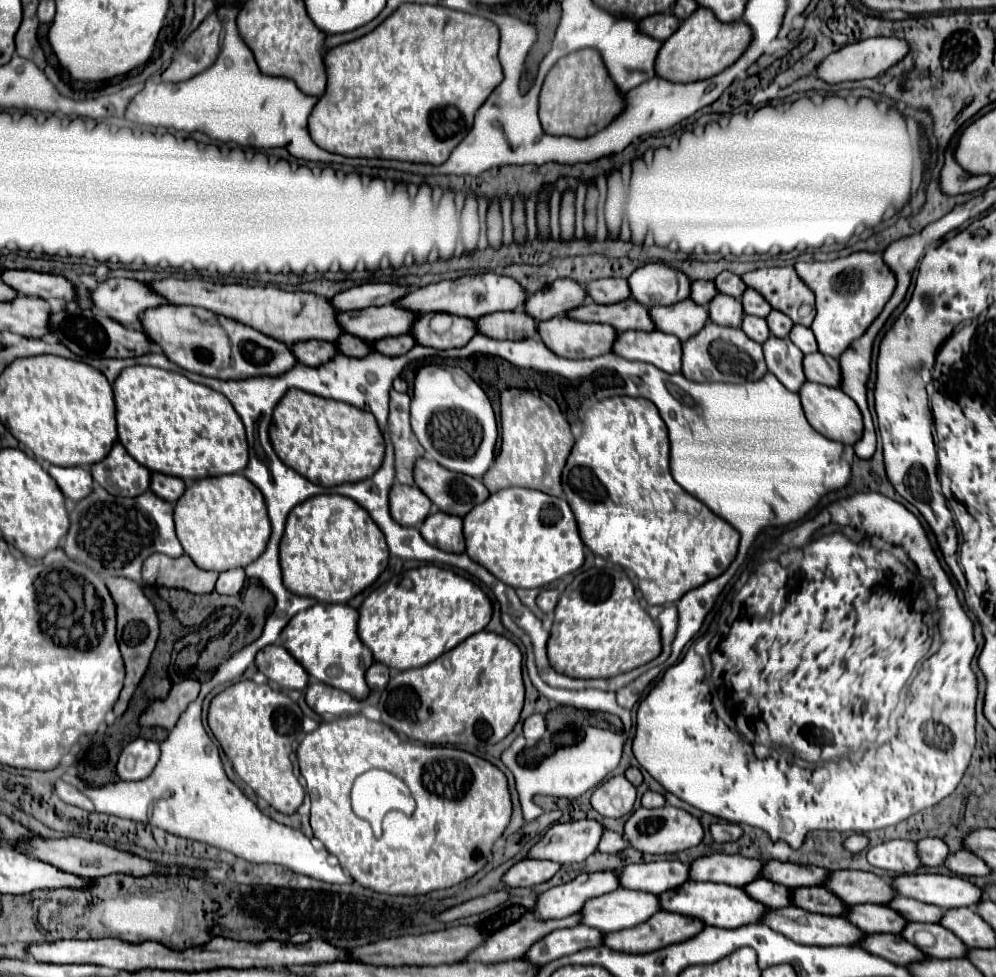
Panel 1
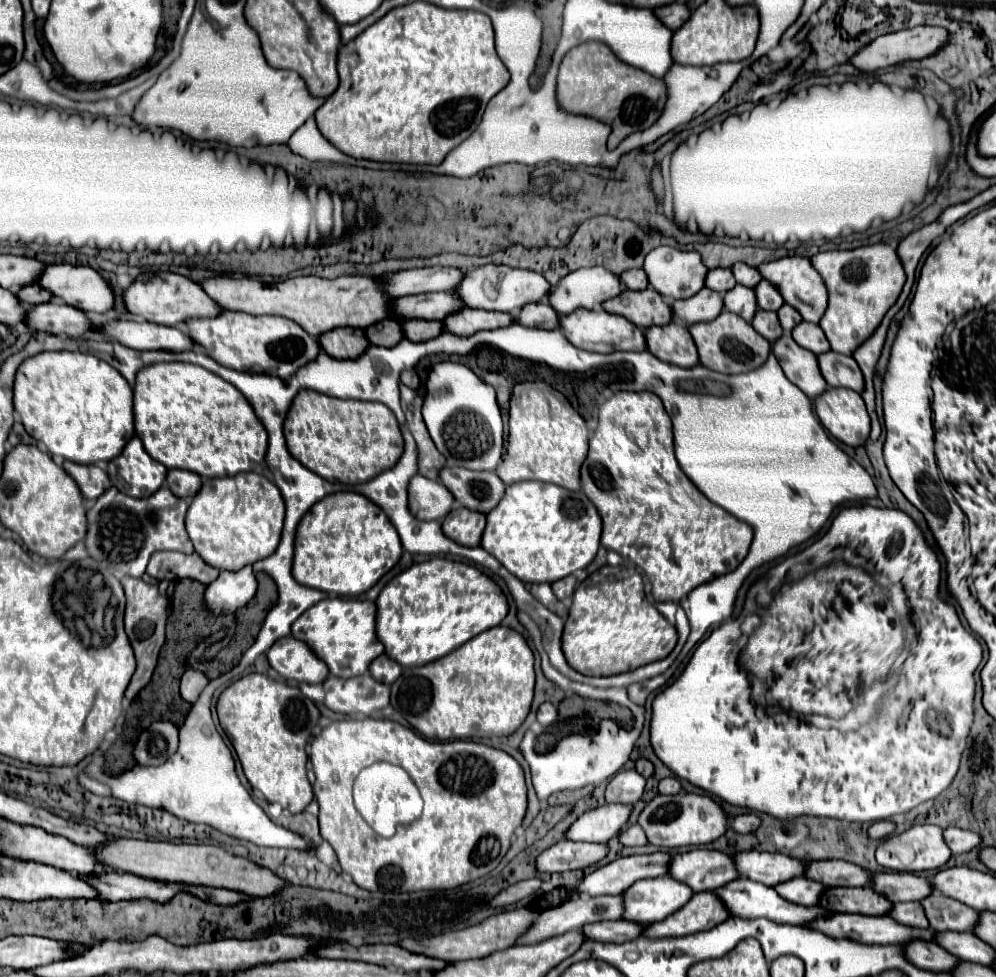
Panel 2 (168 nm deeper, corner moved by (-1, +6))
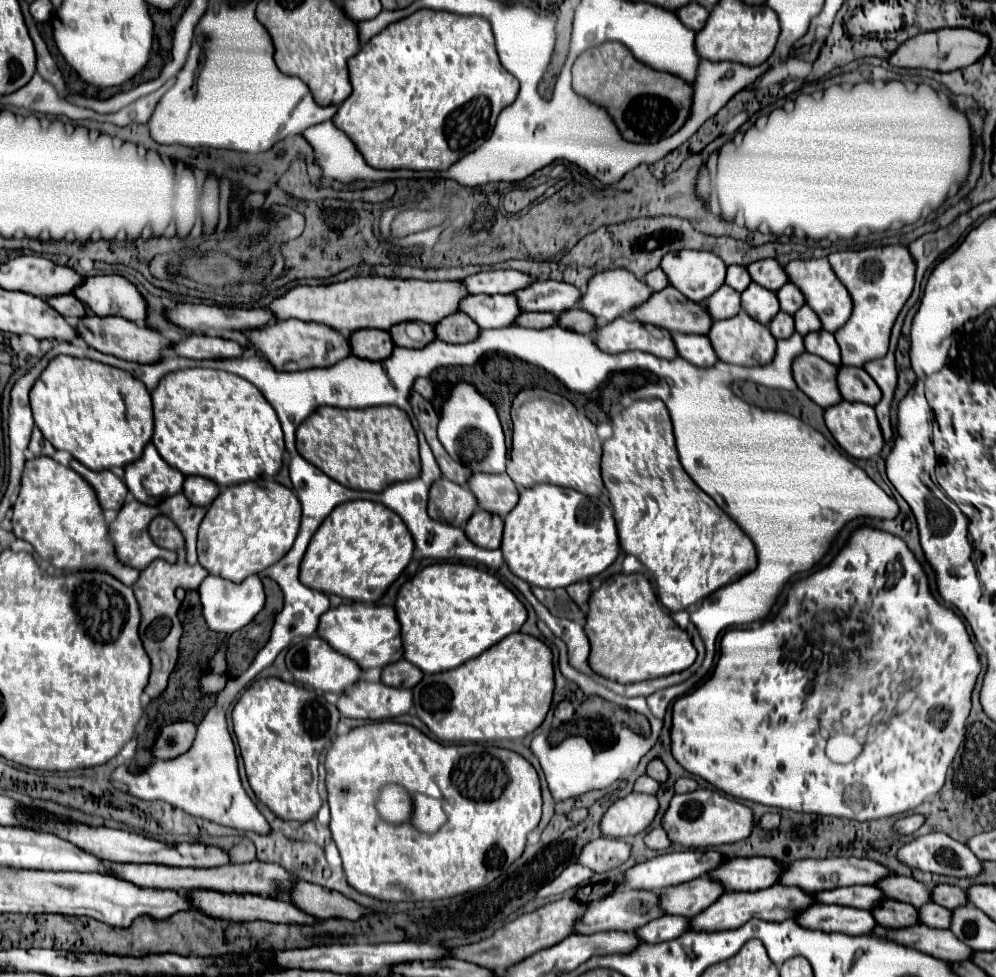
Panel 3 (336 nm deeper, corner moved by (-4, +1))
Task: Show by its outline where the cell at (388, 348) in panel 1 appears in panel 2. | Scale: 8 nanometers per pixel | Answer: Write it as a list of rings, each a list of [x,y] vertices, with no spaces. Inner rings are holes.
[[[406,319],[404,321],[404,333],[406,339],[412,341],[428,341],[444,333],[444,323],[442,321],[428,321],[428,319]]]

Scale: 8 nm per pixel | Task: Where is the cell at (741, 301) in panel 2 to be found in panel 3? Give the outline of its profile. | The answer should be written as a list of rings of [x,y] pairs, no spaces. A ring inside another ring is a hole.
[[[751,282],[741,294],[741,308],[761,324],[769,324],[771,318],[779,312],[779,302],[775,292]]]

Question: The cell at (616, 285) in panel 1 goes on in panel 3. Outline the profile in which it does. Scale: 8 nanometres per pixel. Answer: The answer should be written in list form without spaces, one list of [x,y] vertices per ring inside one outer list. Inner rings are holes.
[[[655,268],[655,270],[651,270],[645,278],[643,278],[643,282],[651,288],[651,290],[655,290],[655,292],[659,292],[659,290],[663,290],[669,282],[667,282],[667,276],[663,274],[663,270],[661,268]]]

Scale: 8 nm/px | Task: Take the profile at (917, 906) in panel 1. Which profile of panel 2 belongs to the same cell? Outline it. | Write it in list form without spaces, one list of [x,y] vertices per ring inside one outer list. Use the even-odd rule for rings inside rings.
[[[942,893],[930,895],[930,899],[922,901],[922,905],[934,931],[974,933],[974,927],[980,919],[980,913],[976,909]]]

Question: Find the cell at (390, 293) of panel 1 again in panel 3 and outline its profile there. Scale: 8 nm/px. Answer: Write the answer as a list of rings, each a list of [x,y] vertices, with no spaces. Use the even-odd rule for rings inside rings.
[[[497,270],[497,272],[477,272],[459,280],[471,294],[509,294],[531,284],[531,276],[523,276],[517,270]]]

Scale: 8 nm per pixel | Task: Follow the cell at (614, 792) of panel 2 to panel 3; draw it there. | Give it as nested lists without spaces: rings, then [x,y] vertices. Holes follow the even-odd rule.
[[[641,776],[641,778],[635,780],[633,790],[635,790],[635,792],[643,792],[643,794],[655,794],[655,792],[659,790],[659,782],[655,782],[655,780],[649,778],[649,776]]]

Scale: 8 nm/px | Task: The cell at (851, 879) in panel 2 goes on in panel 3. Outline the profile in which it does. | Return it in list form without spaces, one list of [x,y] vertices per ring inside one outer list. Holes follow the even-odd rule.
[[[885,876],[875,884],[887,898],[895,898],[899,902],[907,902],[915,908],[923,906],[925,902],[931,900],[931,892],[927,886],[917,882],[915,878],[905,878],[905,876]]]

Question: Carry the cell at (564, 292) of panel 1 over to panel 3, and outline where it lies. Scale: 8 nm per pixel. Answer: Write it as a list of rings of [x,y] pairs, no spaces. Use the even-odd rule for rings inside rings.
[[[617,268],[597,272],[581,292],[577,306],[595,316],[595,320],[603,320],[603,324],[607,324],[619,316],[631,314],[631,310],[649,296],[651,288],[647,288],[631,272]]]

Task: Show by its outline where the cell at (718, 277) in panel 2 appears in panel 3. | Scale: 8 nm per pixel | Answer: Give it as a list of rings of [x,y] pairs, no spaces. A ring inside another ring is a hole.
[[[729,266],[727,276],[725,276],[725,284],[729,284],[737,292],[743,292],[751,284],[751,278],[743,266]]]

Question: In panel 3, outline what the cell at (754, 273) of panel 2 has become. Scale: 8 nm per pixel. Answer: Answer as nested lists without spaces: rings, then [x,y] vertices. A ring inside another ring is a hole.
[[[771,258],[749,264],[747,272],[755,284],[759,284],[767,290],[773,290],[773,292],[777,292],[787,282],[787,274],[785,274],[783,266]]]

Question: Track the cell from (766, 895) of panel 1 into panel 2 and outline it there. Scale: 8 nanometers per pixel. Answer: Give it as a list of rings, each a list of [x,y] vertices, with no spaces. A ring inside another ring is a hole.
[[[804,877],[804,879],[790,879],[788,883],[782,883],[782,885],[776,887],[778,895],[782,895],[784,899],[794,901],[794,903],[804,903],[804,907],[816,905],[826,889],[828,889],[826,885],[822,885],[818,881],[812,881],[808,877]]]

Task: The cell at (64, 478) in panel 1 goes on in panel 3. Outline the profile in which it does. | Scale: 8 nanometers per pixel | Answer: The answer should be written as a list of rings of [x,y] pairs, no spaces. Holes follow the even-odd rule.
[[[71,460],[69,468],[73,468],[79,476],[83,476],[93,486],[93,490],[97,494],[97,500],[99,500],[99,504],[101,504],[103,510],[105,508],[119,510],[123,506],[125,496],[127,496],[127,486],[111,470],[93,472],[93,470],[85,468],[83,464],[79,464],[77,460]]]

